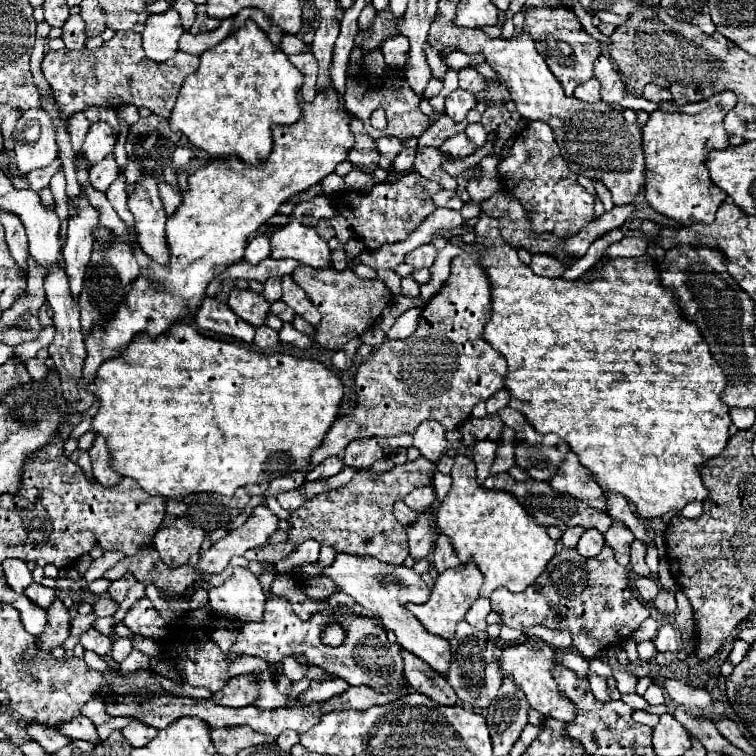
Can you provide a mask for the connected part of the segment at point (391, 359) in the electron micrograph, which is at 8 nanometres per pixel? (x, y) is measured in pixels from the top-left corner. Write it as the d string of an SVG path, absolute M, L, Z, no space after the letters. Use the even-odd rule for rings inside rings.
M463 251L451 261L451 275L447 283L441 287L441 291L423 307L417 331L401 341L383 341L379 347L373 349L369 359L365 359L355 375L355 393L357 393L357 411L351 411L345 417L337 417L335 425L327 431L327 437L323 439L323 445L315 449L315 455L311 455L311 467L303 469L303 473L291 473L291 477L281 477L269 483L269 489L265 497L277 495L283 491L297 489L305 483L305 475L319 465L325 457L337 455L341 449L347 447L353 439L363 437L393 437L401 433L415 433L419 423L427 419L439 421L447 431L459 427L463 421L469 419L471 409L479 401L487 401L495 391L503 389L507 363L505 359L487 343L483 341L483 325L491 317L491 287L489 279L483 273L483 267L477 261L471 261L471 253Z

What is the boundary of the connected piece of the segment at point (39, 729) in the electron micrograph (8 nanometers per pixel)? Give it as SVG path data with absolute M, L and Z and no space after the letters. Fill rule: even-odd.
M29 725L29 735L33 737L33 741L37 741L49 753L59 751L61 747L65 747L65 745L71 743L71 739L63 737L59 731L55 731L55 729L43 729L43 725Z

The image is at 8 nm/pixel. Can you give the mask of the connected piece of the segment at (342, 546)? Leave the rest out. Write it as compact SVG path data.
M425 457L395 465L381 475L373 475L369 469L359 469L347 485L329 493L321 493L319 497L305 501L297 511L293 511L287 519L291 525L287 531L287 541L301 545L307 539L315 539L321 545L331 545L335 553L375 557L387 565L403 565L405 557L409 555L407 535L405 527L393 515L393 505L413 489L431 485L433 471L435 463L427 461Z

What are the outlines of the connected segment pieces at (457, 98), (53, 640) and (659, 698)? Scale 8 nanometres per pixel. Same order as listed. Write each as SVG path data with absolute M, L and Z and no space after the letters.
M457 89L457 91L453 91L453 93L445 99L445 113L447 113L453 121L461 123L475 105L477 105L477 99L475 99L473 93L467 93L467 91L463 91L463 89Z
M55 599L53 605L47 609L47 629L37 637L39 649L51 651L57 645L63 645L63 641L69 637L69 621L71 611L63 605L61 599Z
M649 685L649 689L645 691L645 695L643 695L643 699L649 703L649 705L661 705L661 703L665 703L665 697L663 697L663 689L659 687L659 685Z

